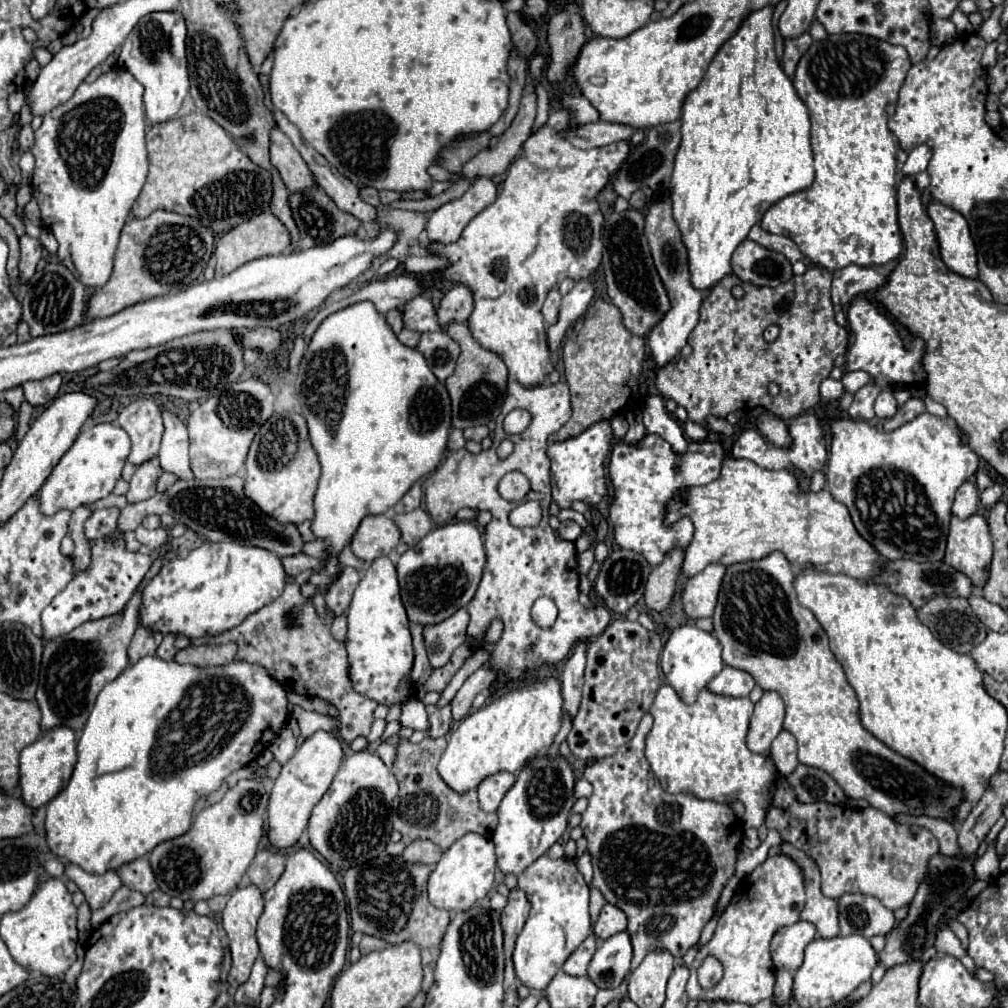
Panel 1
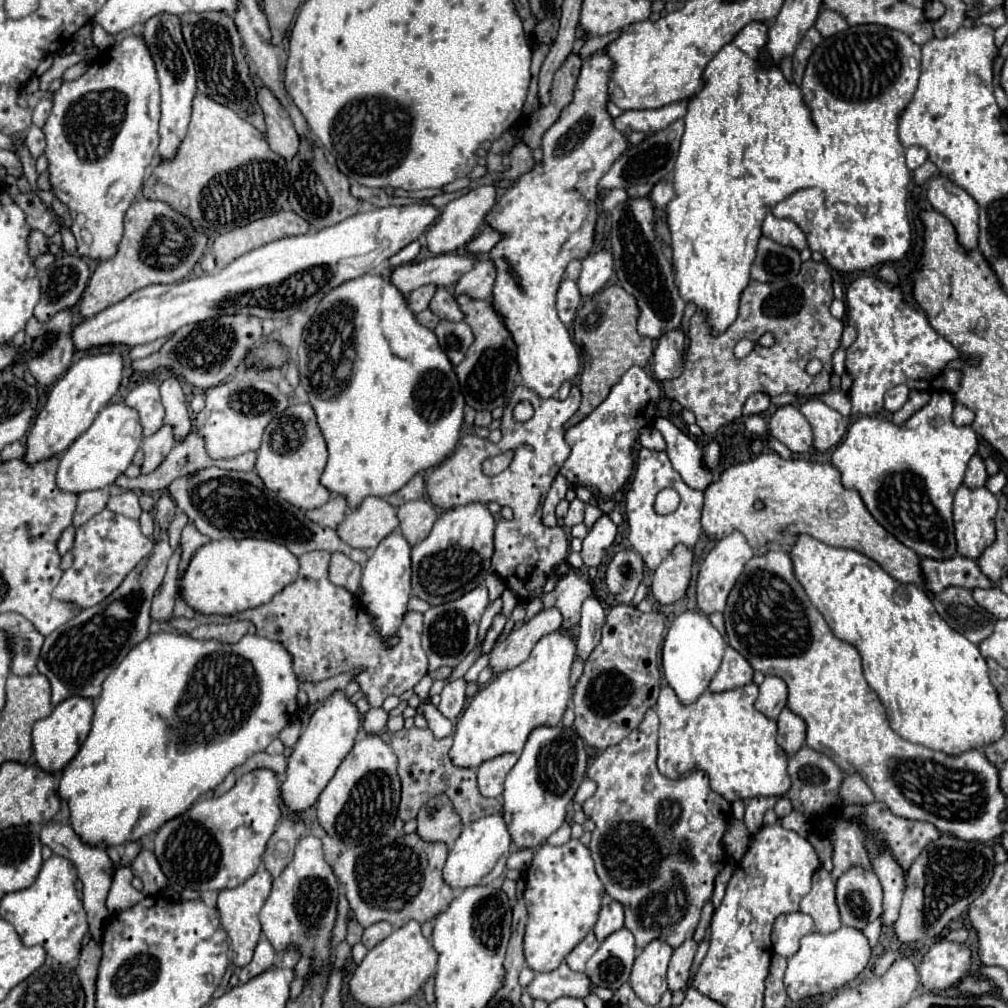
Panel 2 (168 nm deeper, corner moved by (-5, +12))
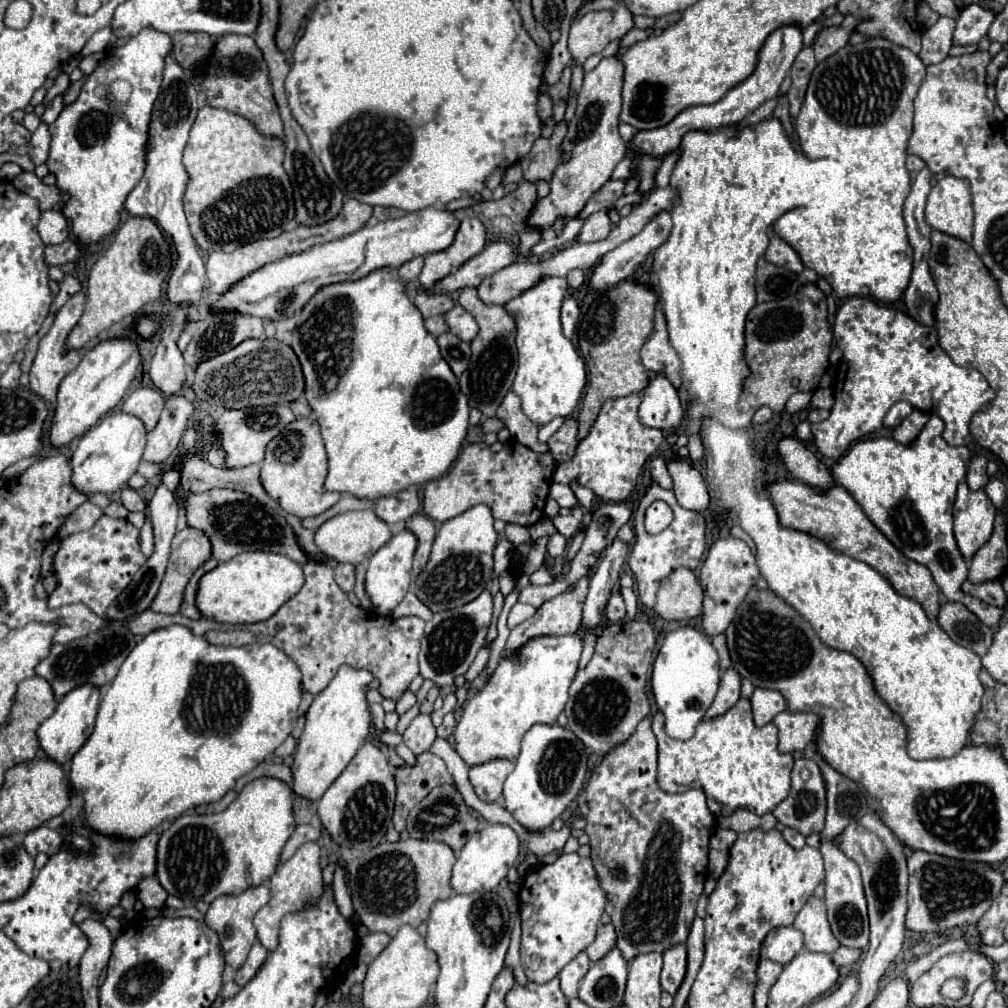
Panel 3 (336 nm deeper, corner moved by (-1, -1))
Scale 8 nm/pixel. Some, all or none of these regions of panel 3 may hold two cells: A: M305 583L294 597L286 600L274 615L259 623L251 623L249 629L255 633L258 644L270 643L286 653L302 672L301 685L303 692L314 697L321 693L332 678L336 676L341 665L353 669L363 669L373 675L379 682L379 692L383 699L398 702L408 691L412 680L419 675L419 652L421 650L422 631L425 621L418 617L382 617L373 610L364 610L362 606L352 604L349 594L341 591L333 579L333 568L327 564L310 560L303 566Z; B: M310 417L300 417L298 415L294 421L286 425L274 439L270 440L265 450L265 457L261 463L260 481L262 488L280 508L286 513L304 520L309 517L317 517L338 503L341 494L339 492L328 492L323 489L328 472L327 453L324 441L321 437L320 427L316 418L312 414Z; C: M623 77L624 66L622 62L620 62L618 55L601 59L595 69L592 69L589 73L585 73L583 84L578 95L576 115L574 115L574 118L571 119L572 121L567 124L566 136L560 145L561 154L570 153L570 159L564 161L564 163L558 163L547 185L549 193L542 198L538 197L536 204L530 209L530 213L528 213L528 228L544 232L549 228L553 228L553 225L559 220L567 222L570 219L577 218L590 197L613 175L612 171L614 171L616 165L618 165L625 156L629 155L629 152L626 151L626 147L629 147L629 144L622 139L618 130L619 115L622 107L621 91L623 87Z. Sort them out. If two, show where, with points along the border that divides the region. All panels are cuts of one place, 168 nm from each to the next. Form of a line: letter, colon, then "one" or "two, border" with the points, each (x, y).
A: one
B: one
C: one

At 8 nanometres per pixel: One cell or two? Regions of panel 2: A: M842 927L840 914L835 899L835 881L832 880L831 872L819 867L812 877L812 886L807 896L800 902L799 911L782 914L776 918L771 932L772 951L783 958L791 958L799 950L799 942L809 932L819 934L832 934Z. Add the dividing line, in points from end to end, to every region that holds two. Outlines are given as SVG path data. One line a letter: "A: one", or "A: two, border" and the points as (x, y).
A: two, border (798, 911), (806, 913), (811, 918), (813, 930)

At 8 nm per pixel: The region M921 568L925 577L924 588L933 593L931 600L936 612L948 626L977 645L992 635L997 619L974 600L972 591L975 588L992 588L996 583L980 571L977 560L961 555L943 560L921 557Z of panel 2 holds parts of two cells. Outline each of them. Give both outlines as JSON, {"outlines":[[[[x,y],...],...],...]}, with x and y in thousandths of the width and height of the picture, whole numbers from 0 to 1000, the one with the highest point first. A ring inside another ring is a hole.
{"outlines":[[[[953,551],[936,556],[914,553],[914,563],[918,572],[917,583],[926,590],[941,582],[966,585],[984,583],[988,579],[972,566],[969,556]]],[[[941,582],[926,590],[924,595],[930,609],[937,613],[940,621],[965,639],[972,640],[984,630],[989,614],[966,595],[964,586]]]]}

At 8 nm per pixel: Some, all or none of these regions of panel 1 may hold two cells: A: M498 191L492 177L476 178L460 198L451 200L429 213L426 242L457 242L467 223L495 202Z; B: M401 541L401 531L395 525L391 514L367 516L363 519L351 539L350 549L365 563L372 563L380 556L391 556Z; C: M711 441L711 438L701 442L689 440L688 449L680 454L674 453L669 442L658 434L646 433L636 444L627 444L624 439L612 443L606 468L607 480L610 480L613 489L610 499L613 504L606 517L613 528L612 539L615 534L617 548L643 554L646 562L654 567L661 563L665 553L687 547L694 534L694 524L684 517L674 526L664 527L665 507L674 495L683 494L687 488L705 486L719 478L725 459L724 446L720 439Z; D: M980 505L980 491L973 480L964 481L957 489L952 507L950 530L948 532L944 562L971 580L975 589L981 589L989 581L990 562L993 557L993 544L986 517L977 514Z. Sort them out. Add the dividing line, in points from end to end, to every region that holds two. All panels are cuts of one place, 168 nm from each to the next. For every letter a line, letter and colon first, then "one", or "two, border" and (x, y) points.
A: one
B: one
C: one
D: two, border (976, 513), (964, 519), (955, 515), (952, 516)

